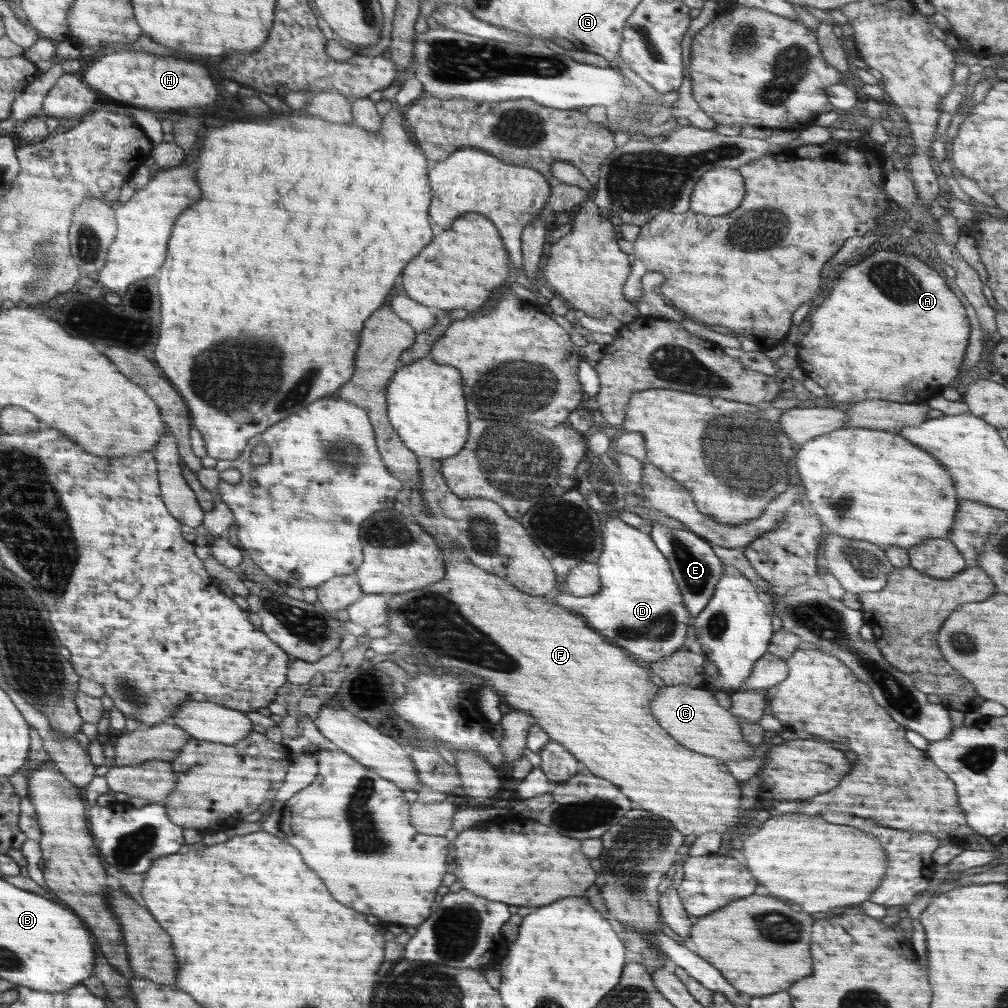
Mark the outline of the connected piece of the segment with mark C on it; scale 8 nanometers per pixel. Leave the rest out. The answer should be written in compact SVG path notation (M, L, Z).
M678 684L660 687L651 702L650 710L660 728L664 728L669 736L690 751L721 761L746 760L755 754L755 747L748 746L742 736L739 720L718 704L717 698L707 686L699 688Z

